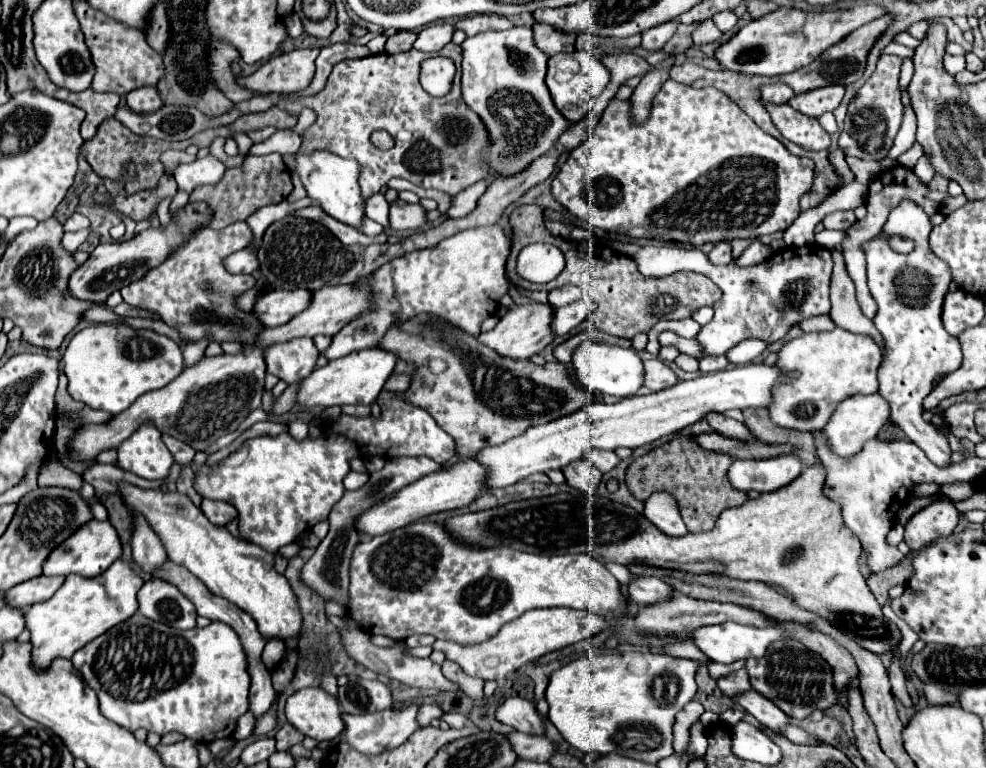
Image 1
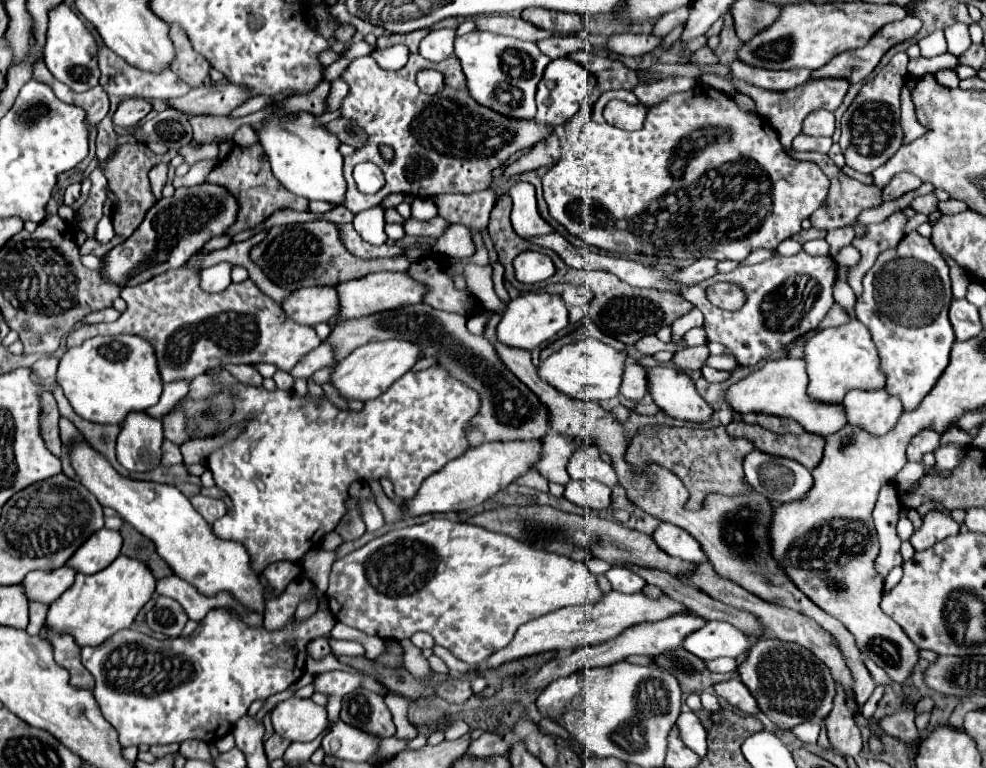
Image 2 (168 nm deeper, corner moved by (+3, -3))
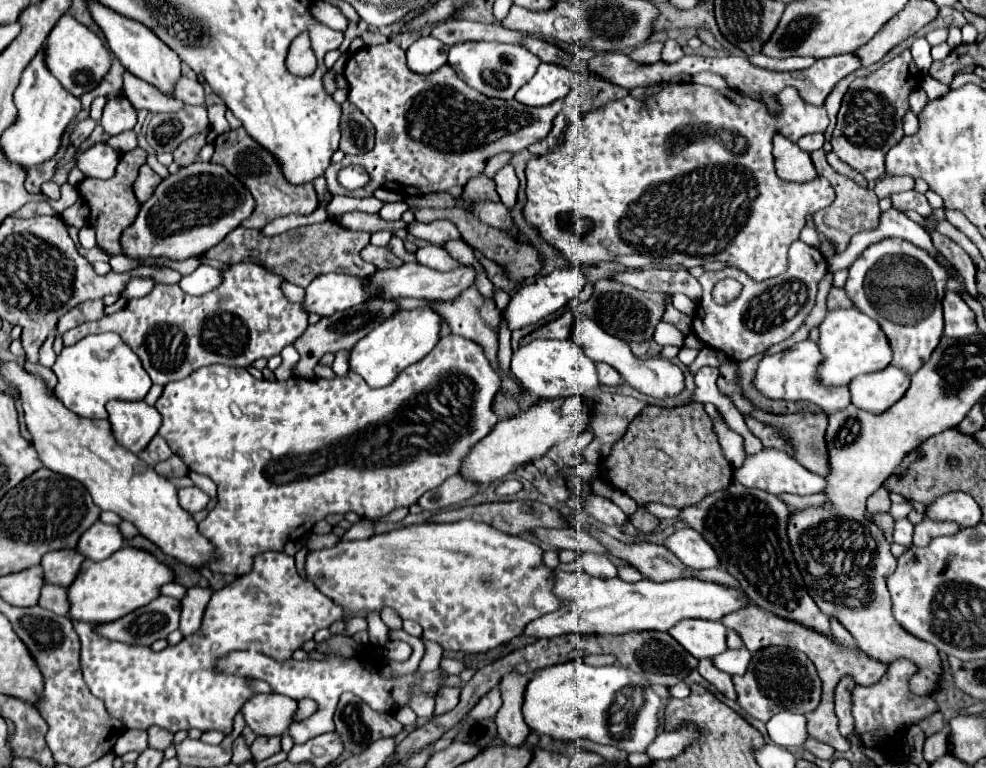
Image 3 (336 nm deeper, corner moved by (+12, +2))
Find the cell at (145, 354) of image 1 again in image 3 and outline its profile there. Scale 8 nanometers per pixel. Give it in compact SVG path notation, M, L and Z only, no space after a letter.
M114 332L92 334L74 346L66 346L52 370L58 376L56 394L68 410L82 418L106 418L108 400L142 400L152 380L142 368L138 356Z

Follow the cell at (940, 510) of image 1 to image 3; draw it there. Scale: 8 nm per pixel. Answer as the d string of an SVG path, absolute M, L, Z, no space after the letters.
M922 520L914 528L914 546L928 546L938 536L952 536L960 530L956 522L934 522L934 520Z

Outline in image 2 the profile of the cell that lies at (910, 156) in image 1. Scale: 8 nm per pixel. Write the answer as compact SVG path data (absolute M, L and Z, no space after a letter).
M897 173L893 177L893 181L883 189L883 199L889 201L889 199L897 199L901 197L903 193L909 193L909 191L915 191L923 181L919 177L913 177L911 173Z

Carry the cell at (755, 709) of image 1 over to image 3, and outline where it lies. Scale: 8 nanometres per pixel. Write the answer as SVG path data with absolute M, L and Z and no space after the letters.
M700 660L698 662L698 672L718 690L722 692L726 698L730 700L736 700L736 692L734 692L734 684L732 684L732 678L728 674L724 674L722 670L718 670L712 660Z

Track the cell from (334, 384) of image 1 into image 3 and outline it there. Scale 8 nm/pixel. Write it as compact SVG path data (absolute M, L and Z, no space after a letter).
M414 308L414 310L398 310L376 326L368 336L364 336L350 354L350 370L358 372L372 388L388 386L400 374L400 370L410 364L422 360L440 340L442 318L432 308Z

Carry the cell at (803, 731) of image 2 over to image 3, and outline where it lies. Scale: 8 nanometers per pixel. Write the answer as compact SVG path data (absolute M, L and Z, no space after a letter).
M780 712L766 722L768 736L778 746L802 746L808 732L806 732L806 718L802 714Z

